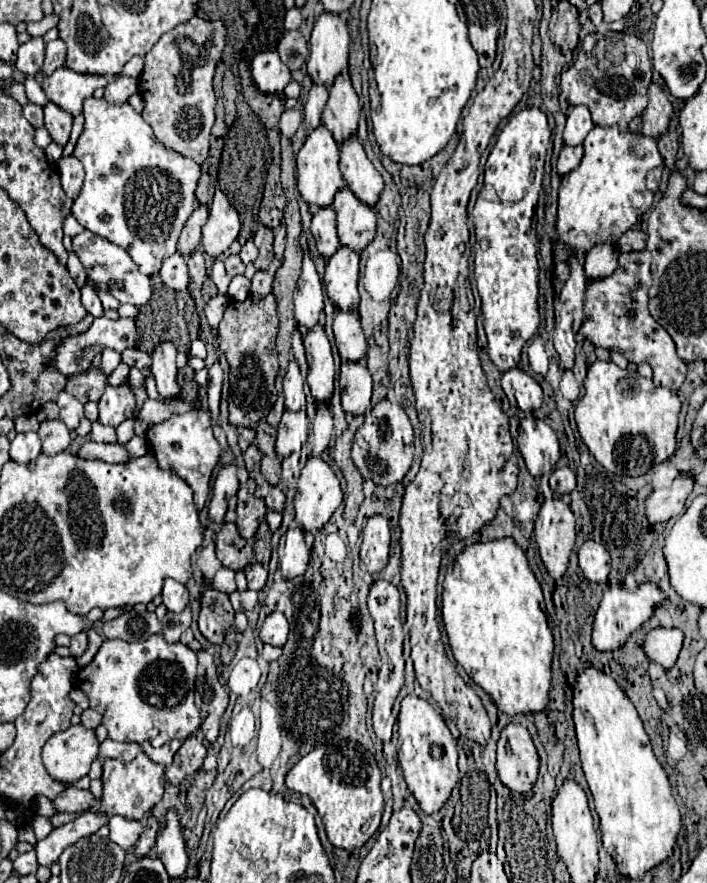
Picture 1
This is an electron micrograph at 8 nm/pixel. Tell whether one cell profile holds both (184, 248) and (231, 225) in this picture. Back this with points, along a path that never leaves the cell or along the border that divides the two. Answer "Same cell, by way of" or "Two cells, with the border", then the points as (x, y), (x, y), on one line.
Two cells, with the border (200, 248), (200, 240), (202, 239), (202, 226), (206, 224), (209, 218), (208, 205)

